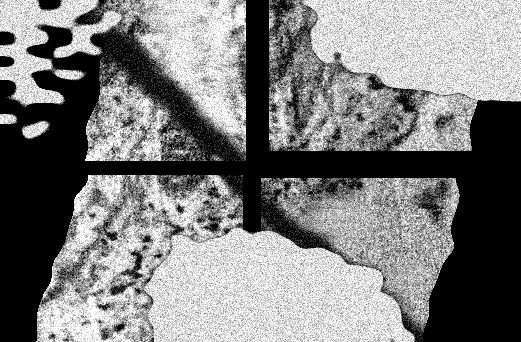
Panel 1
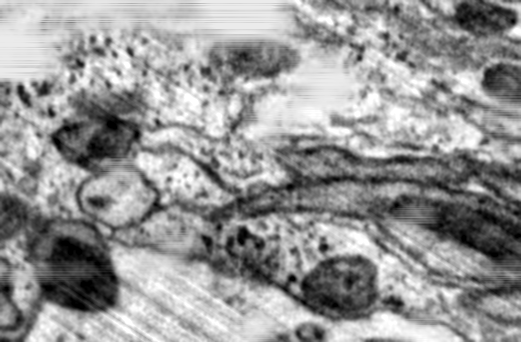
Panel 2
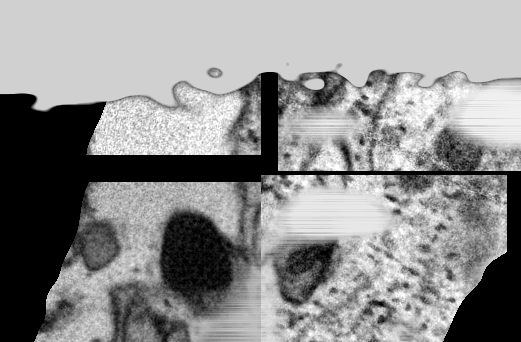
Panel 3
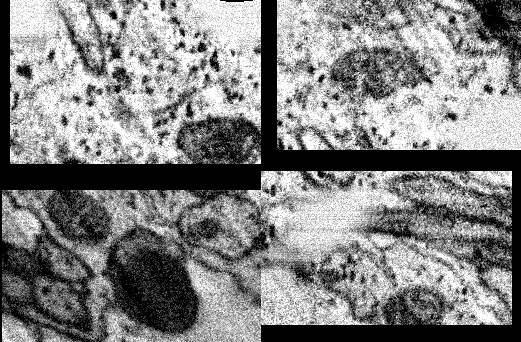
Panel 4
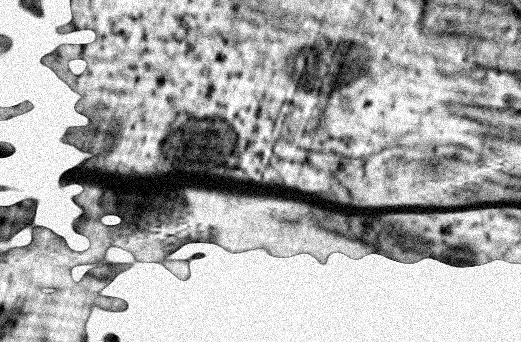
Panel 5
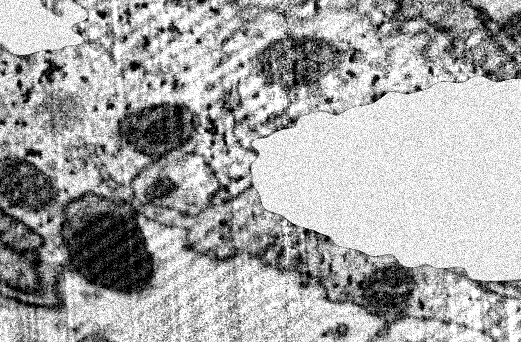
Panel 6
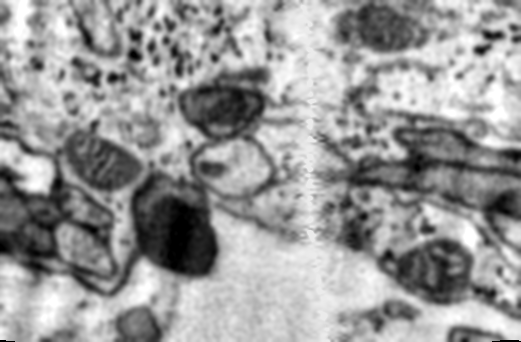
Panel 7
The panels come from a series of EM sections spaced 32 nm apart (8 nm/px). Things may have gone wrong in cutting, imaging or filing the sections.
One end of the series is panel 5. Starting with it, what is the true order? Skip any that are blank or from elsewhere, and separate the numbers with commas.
5, 1, 6, 4, 3, 7, 2

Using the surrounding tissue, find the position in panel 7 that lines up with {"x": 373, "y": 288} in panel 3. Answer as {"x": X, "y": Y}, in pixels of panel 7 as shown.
{"x": 231, "y": 35}

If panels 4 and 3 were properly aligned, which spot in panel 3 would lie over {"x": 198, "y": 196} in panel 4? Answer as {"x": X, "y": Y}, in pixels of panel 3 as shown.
{"x": 274, "y": 260}

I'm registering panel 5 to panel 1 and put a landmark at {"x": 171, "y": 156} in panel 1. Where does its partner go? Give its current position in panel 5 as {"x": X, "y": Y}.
{"x": 305, "y": 52}

